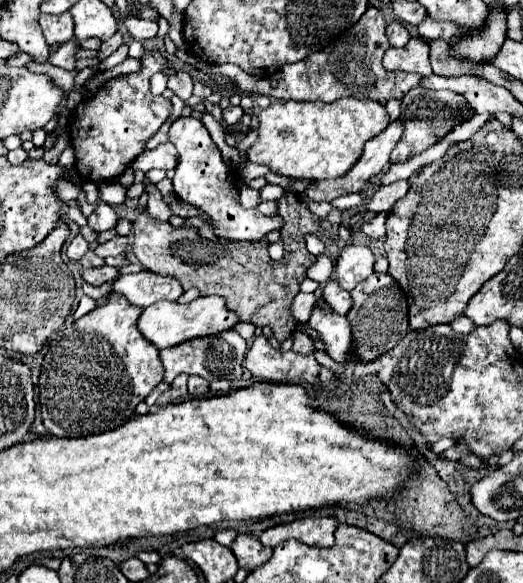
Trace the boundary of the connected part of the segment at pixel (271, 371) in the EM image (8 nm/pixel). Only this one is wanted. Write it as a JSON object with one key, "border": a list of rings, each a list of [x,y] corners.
{"border":[[[256,337],[244,359],[246,369],[260,383],[312,383],[320,389],[320,365],[314,355],[272,349],[266,337]]]}

